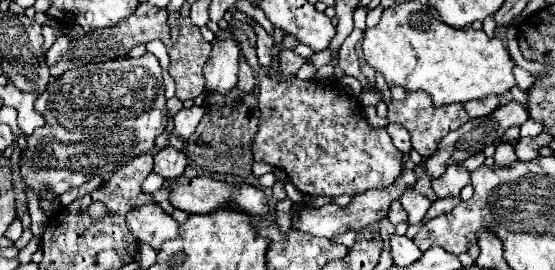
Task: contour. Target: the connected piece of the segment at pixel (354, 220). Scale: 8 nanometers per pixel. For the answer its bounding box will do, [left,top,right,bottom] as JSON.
[293,170,417,238]

